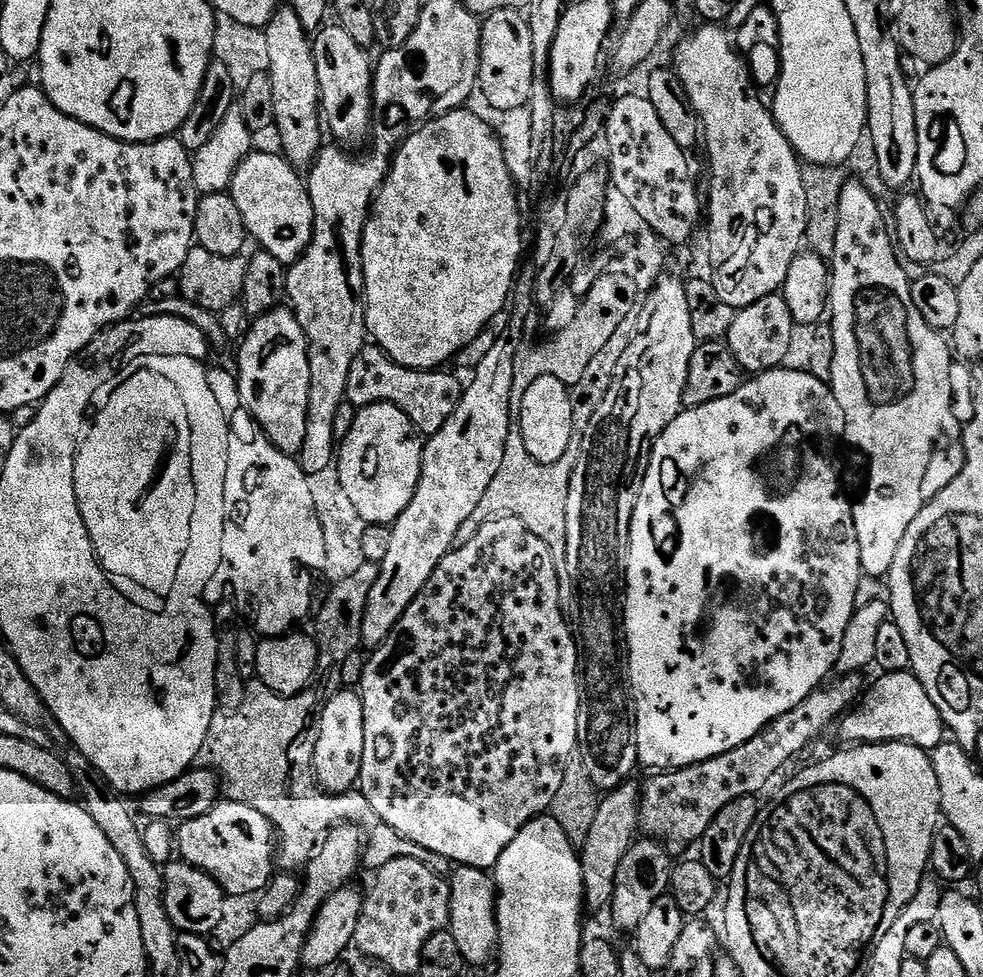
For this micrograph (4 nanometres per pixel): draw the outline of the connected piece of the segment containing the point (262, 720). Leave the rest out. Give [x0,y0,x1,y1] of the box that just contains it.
[196,679,454,878]

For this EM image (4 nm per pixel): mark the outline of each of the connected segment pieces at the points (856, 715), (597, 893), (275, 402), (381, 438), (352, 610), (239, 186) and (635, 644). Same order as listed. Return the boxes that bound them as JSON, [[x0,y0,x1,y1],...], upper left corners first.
[[839,672,946,750],[579,783,641,909],[238,306,310,457],[338,404,425,526],[315,563,380,690],[230,150,314,266],[624,366,860,770]]

